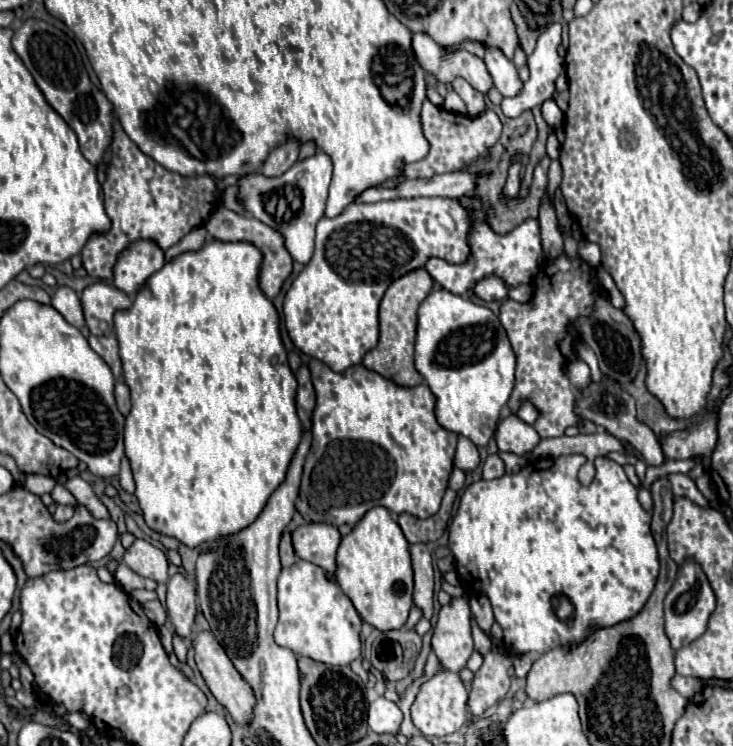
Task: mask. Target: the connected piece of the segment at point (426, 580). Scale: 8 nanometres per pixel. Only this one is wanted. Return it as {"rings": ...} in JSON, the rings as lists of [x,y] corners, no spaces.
{"rings":[[[412,544],[412,568],[414,568],[414,604],[424,612],[424,618],[432,618],[434,606],[434,566],[426,544]]]}

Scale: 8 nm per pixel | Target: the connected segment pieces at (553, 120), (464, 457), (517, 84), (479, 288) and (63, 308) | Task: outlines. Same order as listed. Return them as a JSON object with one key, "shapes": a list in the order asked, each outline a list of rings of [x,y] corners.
{"shapes":[[[[546,100],[544,104],[542,104],[542,116],[544,116],[544,120],[552,126],[552,128],[558,128],[558,126],[562,126],[562,110],[558,106],[556,106],[556,102],[554,100]]],[[[464,436],[458,438],[458,448],[454,456],[454,466],[460,468],[462,472],[472,472],[480,466],[480,454],[478,448]]],[[[486,46],[486,54],[484,54],[484,62],[486,68],[494,80],[496,90],[502,96],[516,96],[522,88],[522,82],[518,78],[518,70],[516,66],[504,56],[504,52],[500,52],[498,48],[490,48]]],[[[490,276],[490,278],[480,280],[480,282],[474,286],[474,294],[476,294],[480,300],[484,300],[484,302],[494,302],[494,300],[502,302],[502,300],[508,298],[508,288],[506,288],[506,284],[504,284],[500,278]]],[[[60,286],[56,290],[56,294],[52,296],[52,308],[56,308],[68,320],[68,324],[72,324],[76,328],[82,328],[84,326],[82,302],[80,302],[78,294],[72,288]]]]}

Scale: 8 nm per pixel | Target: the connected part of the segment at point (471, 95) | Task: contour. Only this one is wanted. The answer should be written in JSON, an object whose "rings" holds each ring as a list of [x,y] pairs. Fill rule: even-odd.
{"rings":[[[456,78],[450,86],[452,86],[452,90],[466,102],[468,112],[470,112],[472,116],[478,116],[478,114],[482,114],[482,112],[486,110],[486,106],[484,106],[484,94],[476,92],[466,80]]]}

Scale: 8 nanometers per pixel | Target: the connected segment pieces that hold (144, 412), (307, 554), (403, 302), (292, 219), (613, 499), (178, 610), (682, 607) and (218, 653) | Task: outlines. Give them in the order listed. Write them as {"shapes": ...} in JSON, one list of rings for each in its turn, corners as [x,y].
{"shapes":[[[[210,240],[200,252],[186,252],[164,264],[162,270],[148,278],[144,288],[136,294],[132,306],[128,310],[116,312],[114,316],[114,328],[120,342],[120,358],[124,366],[124,382],[128,384],[131,396],[130,414],[125,418],[124,448],[136,482],[136,498],[148,528],[162,536],[172,536],[188,548],[210,544],[248,528],[248,524],[252,524],[264,510],[264,504],[276,490],[276,484],[284,482],[288,460],[292,460],[292,452],[296,452],[296,444],[300,444],[302,428],[300,418],[296,416],[296,378],[288,366],[286,350],[280,340],[278,312],[258,288],[260,262],[260,250],[248,242]]],[[[304,524],[292,532],[296,556],[308,560],[322,570],[336,572],[336,550],[340,546],[340,532],[330,524]]],[[[414,270],[396,282],[390,284],[382,302],[380,302],[380,342],[374,350],[370,350],[362,364],[378,372],[380,376],[396,382],[398,386],[412,388],[422,382],[422,376],[414,368],[414,336],[416,336],[416,310],[420,302],[430,294],[434,280],[426,270]]],[[[316,152],[312,158],[296,162],[280,178],[266,178],[260,172],[246,174],[238,182],[240,186],[238,198],[244,202],[244,210],[248,214],[268,224],[270,228],[276,228],[276,232],[284,236],[284,246],[296,262],[308,264],[314,250],[314,228],[318,218],[324,216],[330,178],[332,178],[330,158],[324,152]]],[[[572,454],[572,456],[558,456],[558,458],[540,458],[536,462],[530,462],[526,468],[522,468],[518,474],[506,474],[496,480],[480,480],[470,484],[460,500],[458,514],[454,516],[450,524],[450,550],[456,558],[456,572],[460,574],[460,582],[466,584],[466,588],[472,590],[474,580],[478,580],[478,588],[490,598],[492,608],[494,608],[494,618],[500,624],[504,632],[504,648],[512,654],[544,654],[552,648],[558,646],[576,646],[588,640],[588,636],[596,630],[598,622],[612,622],[612,626],[630,620],[636,616],[644,604],[648,602],[656,578],[658,578],[658,552],[656,552],[656,542],[650,532],[650,520],[652,516],[640,506],[636,494],[636,486],[626,478],[626,472],[620,464],[612,462],[610,458],[596,458],[596,476],[590,486],[582,486],[578,482],[578,468],[586,462],[584,456]]],[[[184,574],[172,576],[168,582],[168,598],[166,598],[168,624],[186,642],[192,640],[192,624],[196,610],[198,606],[196,606],[194,584]]],[[[688,558],[680,564],[678,570],[678,578],[672,584],[670,592],[666,594],[664,600],[664,616],[666,616],[666,636],[672,644],[674,650],[684,648],[688,644],[692,644],[696,638],[700,638],[708,626],[708,618],[712,616],[712,612],[716,610],[716,596],[712,592],[712,586],[708,582],[706,572],[702,570],[702,566]]],[[[198,632],[194,638],[194,652],[196,652],[196,666],[206,682],[206,686],[210,688],[212,696],[230,712],[230,716],[236,722],[248,724],[252,718],[252,708],[254,708],[254,694],[250,690],[250,686],[246,682],[242,682],[242,676],[236,672],[236,668],[232,666],[230,658],[226,656],[224,648],[216,642],[216,638],[212,636],[212,632]]]]}

